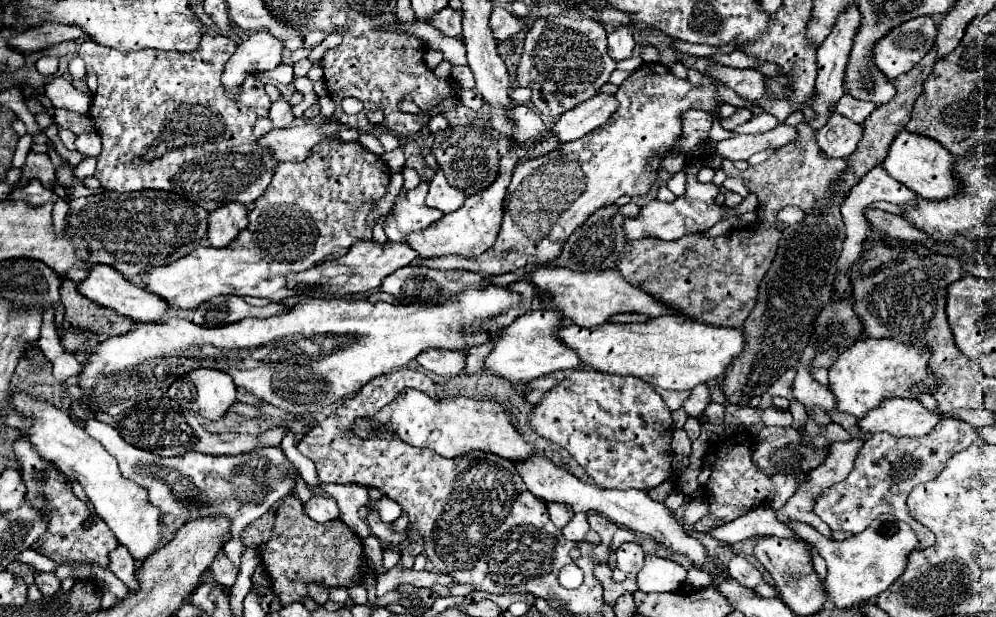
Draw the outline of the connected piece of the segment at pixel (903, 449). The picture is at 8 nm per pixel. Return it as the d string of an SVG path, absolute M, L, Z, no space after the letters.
M944 416L942 422L938 424L938 428L934 428L930 434L926 434L922 438L892 436L888 432L876 432L862 446L852 474L846 480L826 488L816 498L814 514L820 516L834 532L842 530L842 532L858 534L858 532L866 530L874 518L878 518L884 512L890 512L892 516L910 524L910 528L918 536L916 550L930 548L934 544L932 532L920 530L920 524L908 514L906 498L916 484L936 478L952 454L964 450L966 446L970 446L978 440L980 440L978 430L972 424L968 424L956 416Z

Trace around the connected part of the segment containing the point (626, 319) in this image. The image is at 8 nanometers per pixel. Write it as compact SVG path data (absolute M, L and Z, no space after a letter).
M618 314L614 316L612 322L620 322L620 324L642 324L642 322L648 322L650 318L648 316L642 316L642 314Z

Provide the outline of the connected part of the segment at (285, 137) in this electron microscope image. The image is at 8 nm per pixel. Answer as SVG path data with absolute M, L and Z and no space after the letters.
M324 120L320 124L310 122L292 128L274 128L262 136L262 146L274 152L280 162L302 162L312 154L312 148L322 140L340 140L340 122Z

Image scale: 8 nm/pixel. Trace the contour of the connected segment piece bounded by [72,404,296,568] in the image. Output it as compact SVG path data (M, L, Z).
M75 404L72 408L79 417L86 417L86 432L92 438L96 438L112 456L116 456L122 474L148 490L152 504L162 508L162 516L180 518L182 522L212 514L232 516L232 538L226 546L226 556L232 560L236 568L240 566L246 548L242 544L242 530L250 522L260 518L264 512L268 512L272 504L276 504L294 488L296 468L288 462L282 448L256 448L238 456L210 456L186 452L178 458L162 458L158 454L130 446L116 428L92 418L82 405Z

